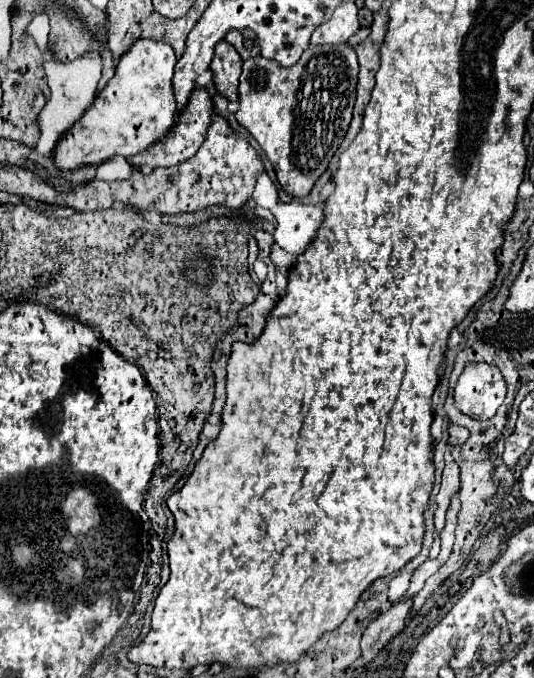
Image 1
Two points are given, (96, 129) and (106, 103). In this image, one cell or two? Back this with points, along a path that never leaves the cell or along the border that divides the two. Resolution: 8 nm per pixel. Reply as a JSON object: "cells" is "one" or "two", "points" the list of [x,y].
{"cells":"one","points":[[108,117]]}

